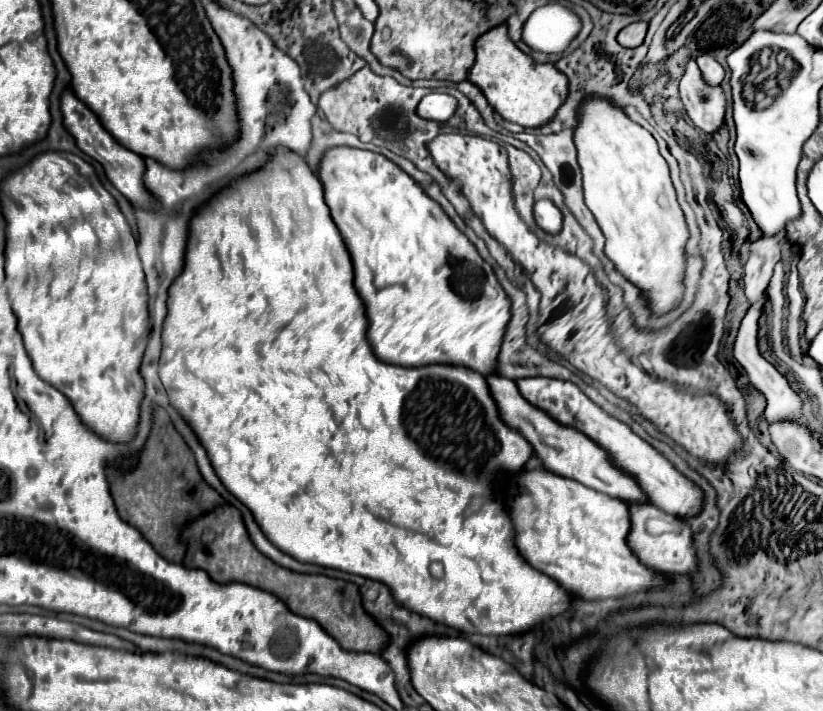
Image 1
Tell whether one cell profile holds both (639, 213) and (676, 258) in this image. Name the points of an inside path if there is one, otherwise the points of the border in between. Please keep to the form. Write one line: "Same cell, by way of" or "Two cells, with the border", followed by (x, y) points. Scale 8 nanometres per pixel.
Same cell, by way of (654, 240)

